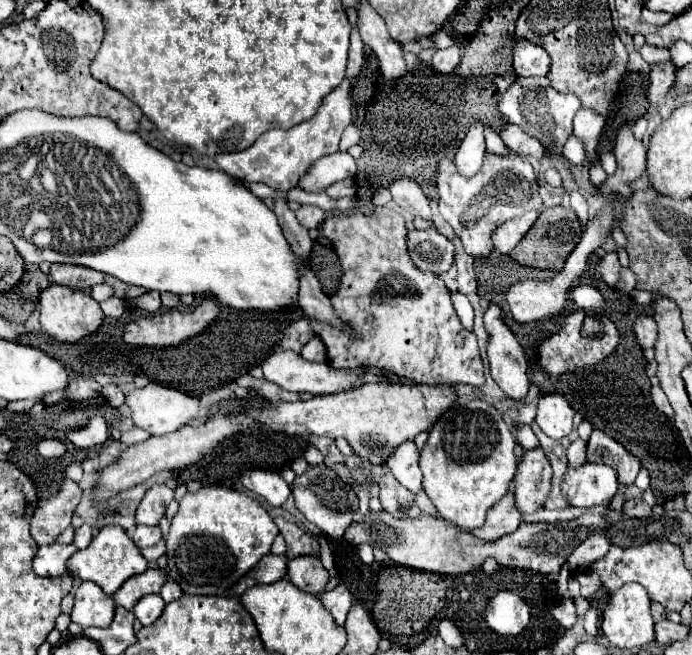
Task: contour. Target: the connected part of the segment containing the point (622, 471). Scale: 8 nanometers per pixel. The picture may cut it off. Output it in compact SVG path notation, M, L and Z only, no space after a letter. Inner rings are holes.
M602 430L592 432L586 454L588 454L588 462L612 466L618 472L618 480L622 484L632 484L640 470L638 458L634 458L622 444L606 436Z

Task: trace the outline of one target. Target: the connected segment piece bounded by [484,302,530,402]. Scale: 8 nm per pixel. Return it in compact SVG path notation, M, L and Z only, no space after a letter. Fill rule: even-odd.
M490 304L490 308L484 314L484 328L488 332L488 362L490 362L490 374L494 382L502 388L502 392L512 400L512 402L522 402L528 394L528 362L522 346L518 344L518 338L512 334L512 330L504 322L504 310L498 304Z

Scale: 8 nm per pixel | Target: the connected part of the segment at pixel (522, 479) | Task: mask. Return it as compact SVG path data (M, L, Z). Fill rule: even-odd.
M542 448L526 450L520 458L516 482L516 506L522 512L536 512L544 508L552 488L552 468Z

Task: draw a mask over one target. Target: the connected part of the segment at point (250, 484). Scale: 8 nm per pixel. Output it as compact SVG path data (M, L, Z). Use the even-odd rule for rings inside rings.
M258 468L246 470L246 474L242 474L240 480L248 490L256 492L272 506L282 506L292 492L292 488L284 482L280 474L270 470L258 470Z

